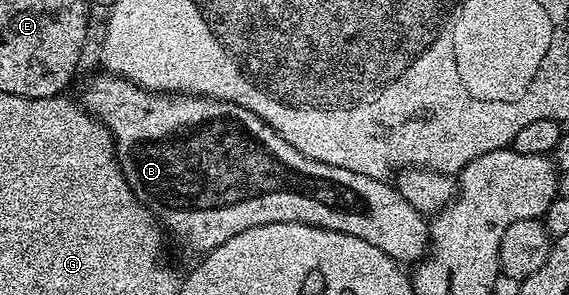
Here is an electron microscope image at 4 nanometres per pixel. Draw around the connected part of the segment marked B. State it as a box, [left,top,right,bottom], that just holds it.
[80,75,430,263]

